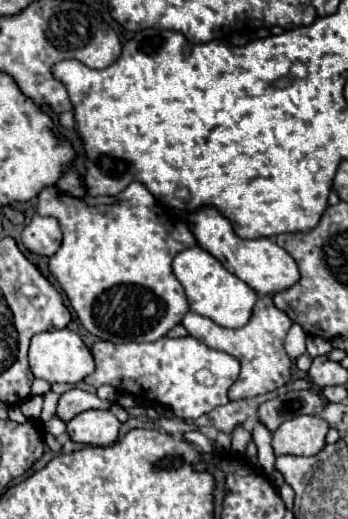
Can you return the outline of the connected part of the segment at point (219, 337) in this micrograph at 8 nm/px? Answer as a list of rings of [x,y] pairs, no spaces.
[[[270,296],[260,298],[256,302],[250,322],[242,328],[236,328],[236,330],[222,328],[216,322],[212,322],[210,318],[200,316],[196,312],[188,312],[182,320],[182,326],[188,330],[190,336],[204,342],[208,348],[226,352],[226,354],[240,360],[242,370],[240,370],[238,380],[228,390],[230,400],[242,400],[242,398],[252,398],[252,396],[258,396],[258,394],[266,394],[266,392],[272,392],[272,390],[280,388],[282,384],[286,384],[290,380],[292,360],[284,350],[284,338],[286,338],[286,332],[292,326],[292,320],[272,304]]]

